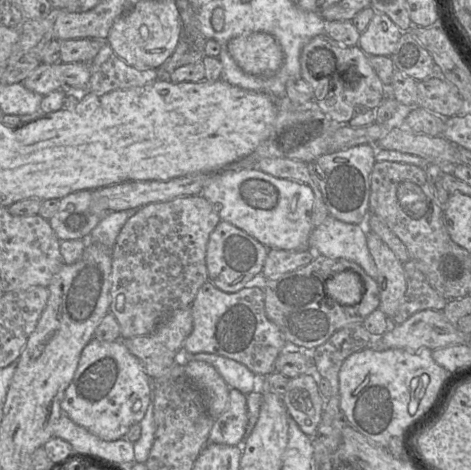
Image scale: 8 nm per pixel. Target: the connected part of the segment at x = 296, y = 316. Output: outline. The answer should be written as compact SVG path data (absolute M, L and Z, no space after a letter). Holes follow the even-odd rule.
M315 255L309 264L264 281L265 313L282 332L287 343L304 349L315 349L325 343L334 332L350 324L363 323L364 319L380 305L380 291L376 279L353 261ZM351 270L360 275L364 283L364 294L356 305L341 305L330 298L325 283L333 275Z

